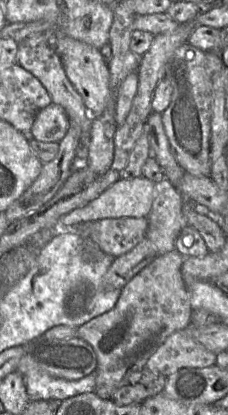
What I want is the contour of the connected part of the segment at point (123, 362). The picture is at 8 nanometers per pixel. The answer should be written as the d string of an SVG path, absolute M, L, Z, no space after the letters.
M172 250L153 258L121 289L116 305L79 327L59 325L48 329L43 338L81 338L96 352L95 393L102 399L112 398L120 382L131 372L143 370L148 359L175 331L191 324L193 308L181 273L183 256Z

